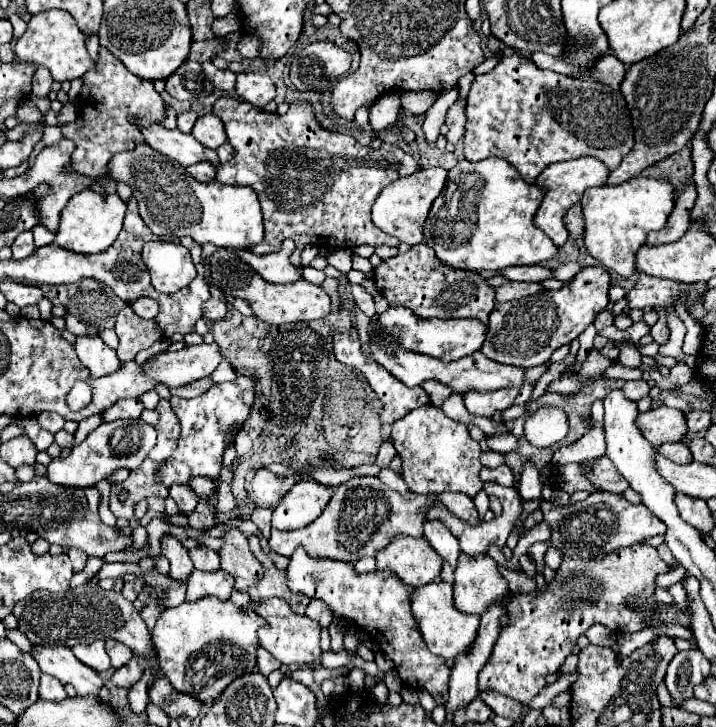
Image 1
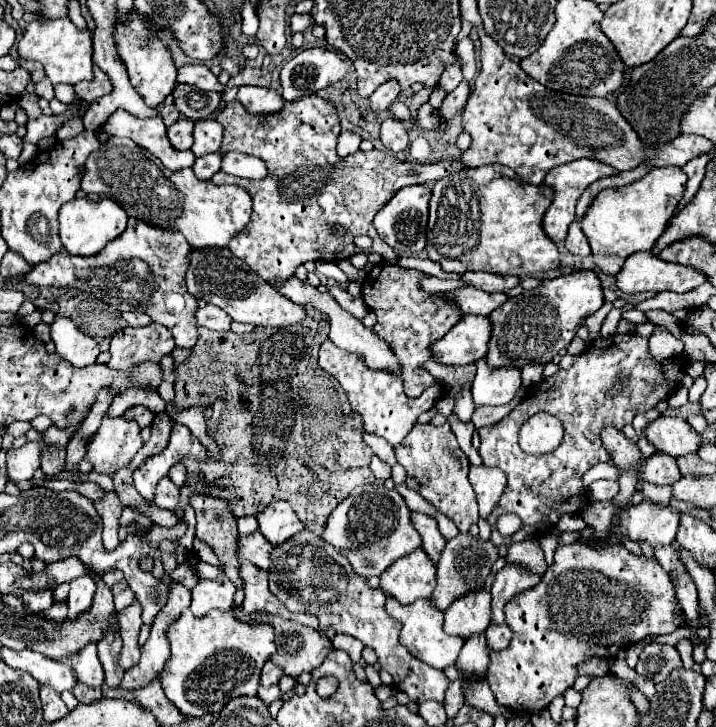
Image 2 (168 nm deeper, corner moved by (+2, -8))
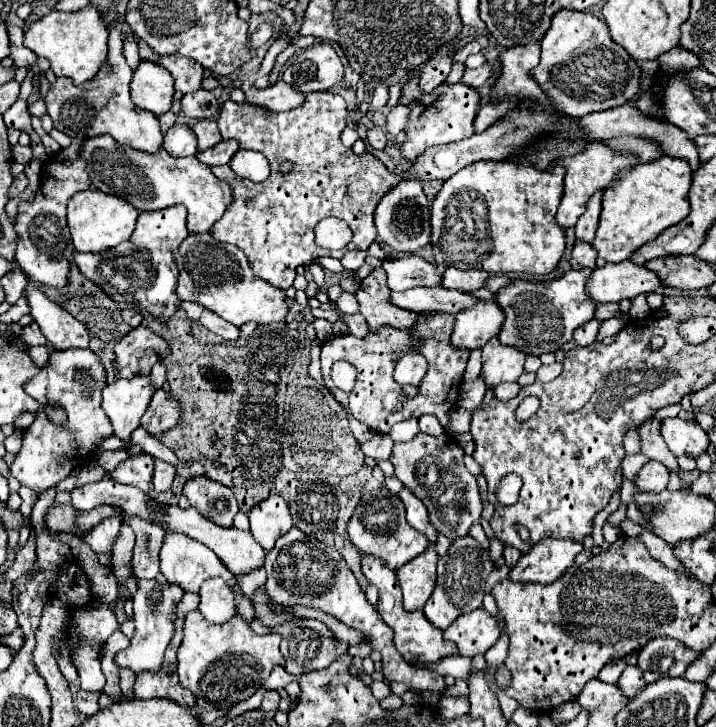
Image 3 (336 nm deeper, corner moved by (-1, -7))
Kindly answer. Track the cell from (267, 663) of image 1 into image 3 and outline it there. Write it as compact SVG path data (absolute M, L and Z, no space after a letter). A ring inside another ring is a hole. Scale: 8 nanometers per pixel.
M275 666L271 670L271 674L269 674L269 678L263 682L263 686L269 688L269 690L279 690L279 688L285 688L293 680L295 680L295 676L289 674L289 672L285 672L283 666Z

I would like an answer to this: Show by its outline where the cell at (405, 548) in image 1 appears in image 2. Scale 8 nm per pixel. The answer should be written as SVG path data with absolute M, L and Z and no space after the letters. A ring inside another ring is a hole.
M420 547L398 559L380 575L380 589L402 605L410 605L416 599L430 599L434 587L436 567Z

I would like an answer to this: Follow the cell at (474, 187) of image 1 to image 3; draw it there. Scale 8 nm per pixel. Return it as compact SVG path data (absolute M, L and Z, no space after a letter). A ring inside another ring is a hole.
M477 162L459 170L455 176L443 182L439 194L431 206L431 248L437 264L457 266L467 270L479 266L491 274L549 274L565 250L565 232L555 224L555 212L563 196L565 168L537 170L531 164L501 162Z

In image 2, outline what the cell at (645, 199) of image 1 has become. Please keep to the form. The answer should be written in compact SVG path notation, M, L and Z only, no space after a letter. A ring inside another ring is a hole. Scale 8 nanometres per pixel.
M654 167L630 185L598 193L580 225L590 243L596 265L604 273L616 275L626 257L638 251L650 251L654 247L656 239L674 217L674 211L684 195L684 183L686 175L680 167Z

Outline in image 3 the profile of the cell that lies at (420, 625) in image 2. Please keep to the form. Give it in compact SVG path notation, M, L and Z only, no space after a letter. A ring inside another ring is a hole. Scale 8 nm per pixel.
M361 558L361 568L363 568L363 574L367 578L367 582L371 582L373 586L377 586L379 590L379 602L377 602L377 610L381 614L381 618L395 630L395 648L399 650L399 654L405 658L405 660L413 660L413 658L419 658L419 656L425 656L425 664L433 664L433 662L439 662L451 654L455 654L457 646L453 646L453 642L445 642L443 638L443 630L437 630L437 626L433 626L425 614L419 610L419 612L407 612L403 610L403 598L401 598L401 588L395 580L395 572L389 570L381 560L375 560L375 558Z

